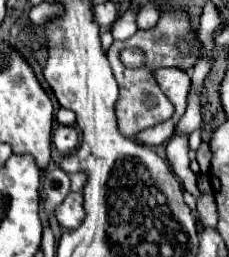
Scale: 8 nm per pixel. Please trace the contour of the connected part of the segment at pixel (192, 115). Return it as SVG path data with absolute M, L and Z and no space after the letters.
M192 87L190 95L188 95L188 109L186 109L184 117L180 119L176 131L180 131L180 133L192 133L194 129L200 127L200 119L202 119L200 117L200 97L196 95L196 91Z

